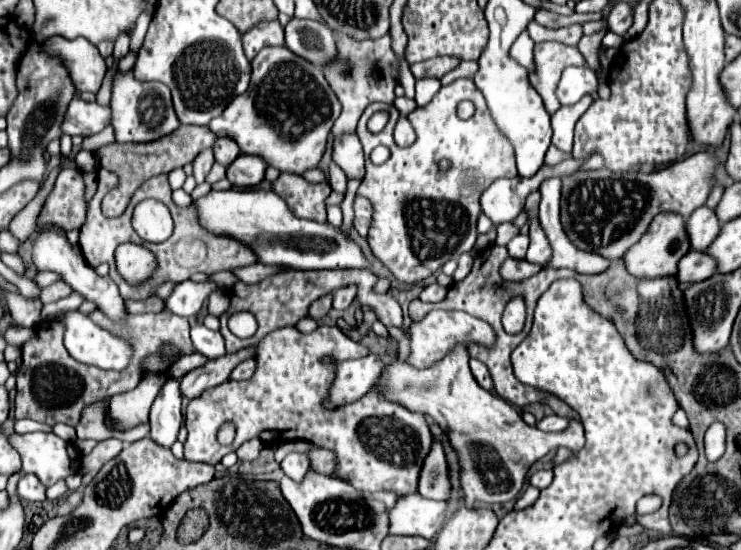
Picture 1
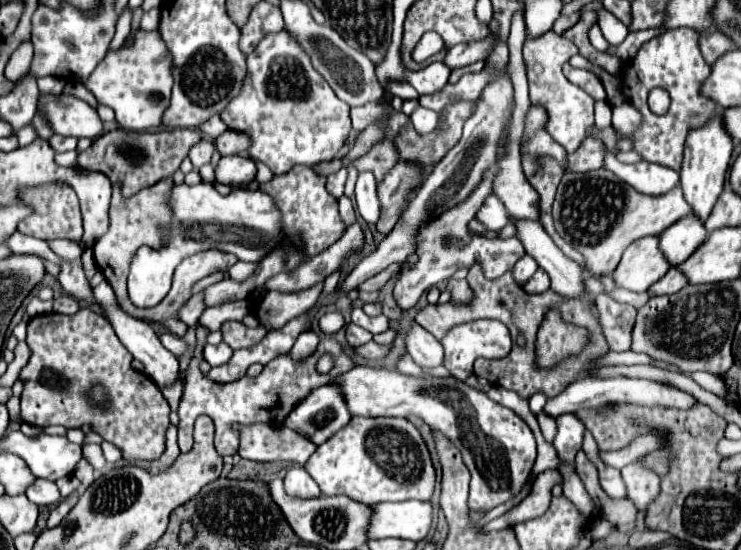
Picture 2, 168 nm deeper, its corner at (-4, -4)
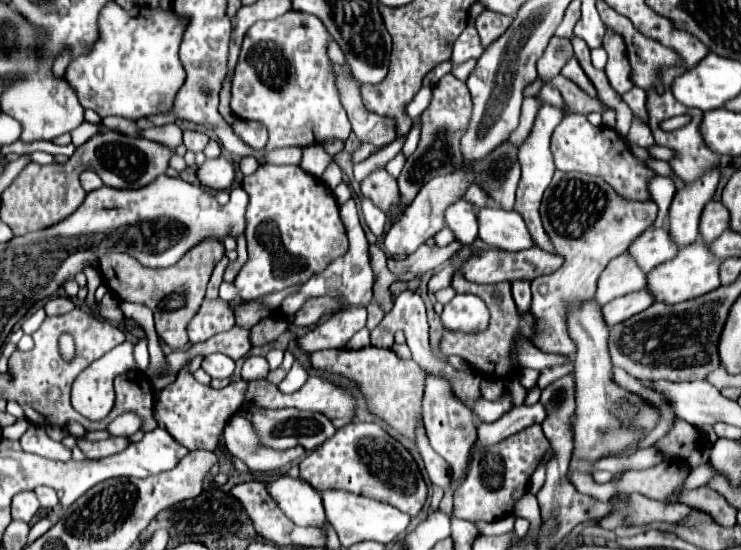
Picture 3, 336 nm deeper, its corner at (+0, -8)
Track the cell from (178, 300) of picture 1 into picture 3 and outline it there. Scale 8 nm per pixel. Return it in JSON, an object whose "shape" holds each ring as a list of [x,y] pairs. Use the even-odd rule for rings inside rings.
{"shape":[[[260,165],[252,175],[244,177],[242,187],[250,195],[246,209],[248,261],[234,281],[242,299],[258,299],[292,285],[302,285],[312,275],[322,273],[330,261],[342,257],[348,251],[348,237],[340,219],[336,197],[322,179],[308,175],[302,171],[302,167],[296,165]]]}

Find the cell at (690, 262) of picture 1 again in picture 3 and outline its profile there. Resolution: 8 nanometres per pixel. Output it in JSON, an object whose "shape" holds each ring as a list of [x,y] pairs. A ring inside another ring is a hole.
{"shape":[[[646,289],[642,291],[636,291],[636,293],[630,293],[630,295],[624,295],[624,297],[618,297],[606,305],[602,305],[602,317],[604,317],[604,323],[608,327],[616,325],[616,323],[622,323],[624,319],[630,319],[632,315],[644,311],[646,307],[652,305],[652,297],[650,293],[646,293]]]}

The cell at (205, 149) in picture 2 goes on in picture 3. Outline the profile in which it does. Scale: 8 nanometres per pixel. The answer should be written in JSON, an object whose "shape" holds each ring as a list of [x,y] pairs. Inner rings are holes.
{"shape":[[[184,131],[184,145],[186,145],[186,149],[190,149],[194,153],[204,151],[208,141],[210,141],[210,135],[204,131]]]}

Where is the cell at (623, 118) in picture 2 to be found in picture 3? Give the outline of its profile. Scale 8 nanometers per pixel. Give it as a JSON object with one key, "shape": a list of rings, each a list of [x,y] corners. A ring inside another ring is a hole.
{"shape":[[[634,119],[632,127],[630,127],[630,131],[628,131],[628,139],[630,139],[630,143],[634,143],[634,145],[638,145],[638,147],[644,147],[644,149],[656,145],[656,143],[654,143],[654,137],[652,137],[652,131],[650,131],[644,123],[640,123],[640,121],[636,121],[636,119]]]}

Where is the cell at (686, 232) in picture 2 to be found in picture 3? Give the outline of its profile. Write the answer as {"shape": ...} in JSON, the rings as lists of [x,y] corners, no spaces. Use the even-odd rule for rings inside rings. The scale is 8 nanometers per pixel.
{"shape":[[[646,229],[628,247],[628,253],[644,273],[650,273],[662,261],[672,259],[676,251],[678,247],[674,245],[666,229]]]}

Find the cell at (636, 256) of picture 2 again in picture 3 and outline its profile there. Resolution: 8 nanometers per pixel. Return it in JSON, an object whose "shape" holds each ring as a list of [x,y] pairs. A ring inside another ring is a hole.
{"shape":[[[622,253],[622,255],[614,257],[600,273],[594,301],[604,305],[616,297],[640,291],[644,287],[646,287],[646,275],[642,275],[642,271],[638,271],[638,267],[636,267],[634,259],[630,259],[630,255]]]}

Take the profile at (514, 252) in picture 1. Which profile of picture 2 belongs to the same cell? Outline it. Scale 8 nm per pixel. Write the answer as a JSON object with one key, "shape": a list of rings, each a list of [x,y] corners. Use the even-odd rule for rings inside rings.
{"shape":[[[526,253],[522,259],[518,259],[518,263],[514,265],[514,279],[522,285],[526,283],[526,279],[530,279],[530,275],[534,275],[534,271],[538,269],[538,265],[534,263],[534,259]]]}

